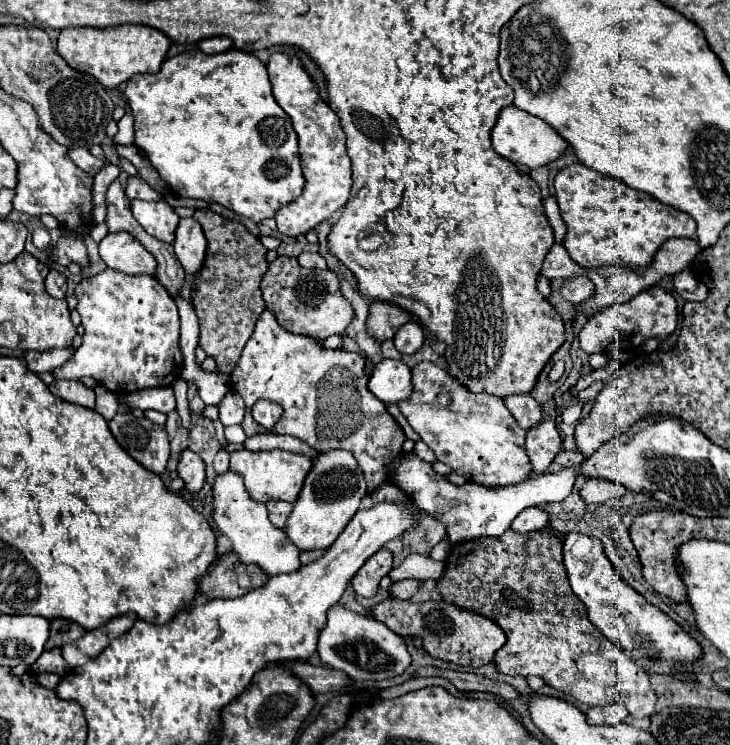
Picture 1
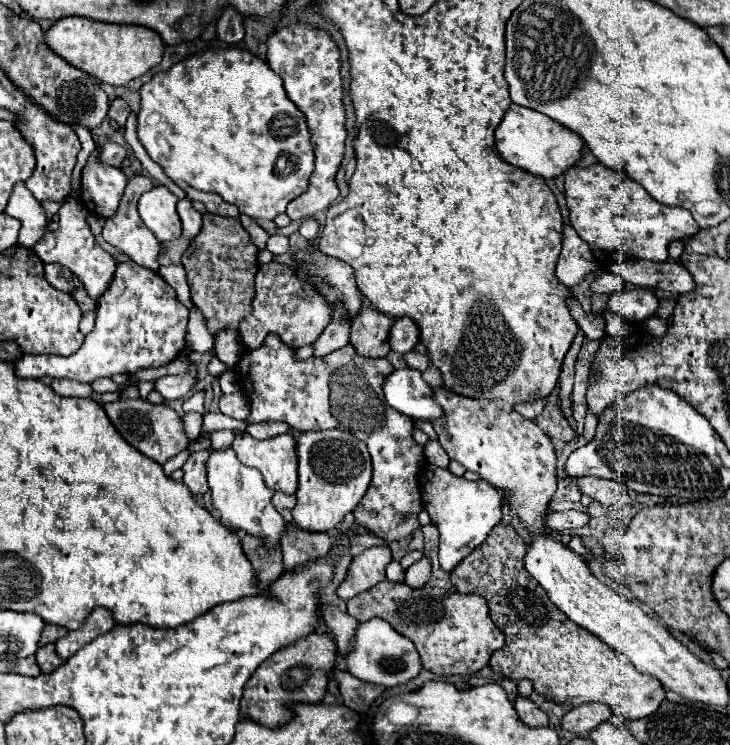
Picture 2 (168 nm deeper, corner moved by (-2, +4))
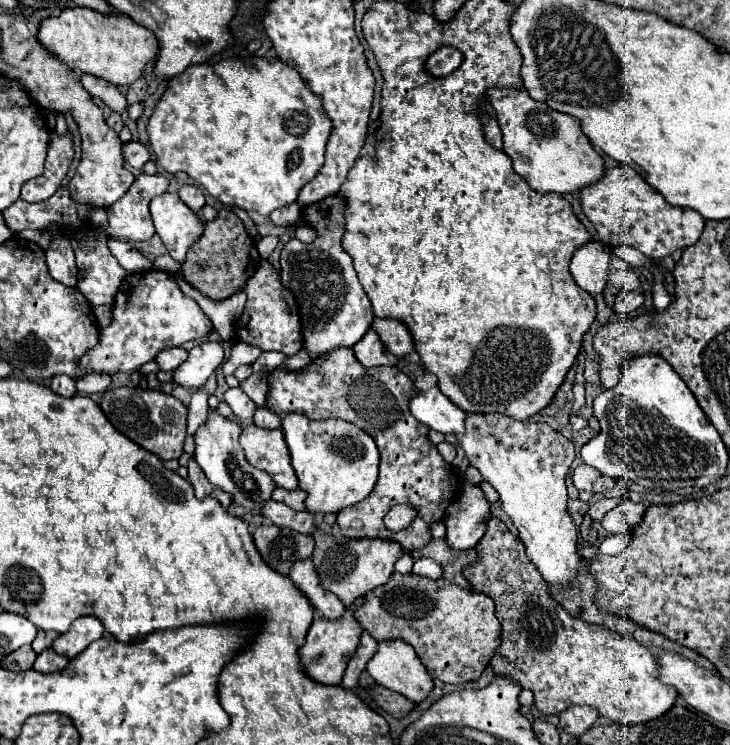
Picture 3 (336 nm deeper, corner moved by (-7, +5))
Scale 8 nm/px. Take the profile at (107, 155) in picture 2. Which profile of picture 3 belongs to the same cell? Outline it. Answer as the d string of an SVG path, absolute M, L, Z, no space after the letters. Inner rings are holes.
M127 142L123 144L123 160L125 164L131 164L133 168L141 170L143 164L151 160L151 152L141 142Z

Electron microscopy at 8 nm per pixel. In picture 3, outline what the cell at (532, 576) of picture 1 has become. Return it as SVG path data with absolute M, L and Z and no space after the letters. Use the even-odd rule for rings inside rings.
M499 518L487 522L487 532L475 548L479 556L477 562L463 568L463 576L475 592L483 592L495 602L495 616L503 628L503 642L491 658L491 668L497 676L505 676L517 682L521 688L527 688L535 694L535 708L543 714L559 714L569 706L581 704L591 706L601 712L601 716L611 718L621 724L641 724L653 718L659 718L669 710L677 696L675 690L657 680L657 660L655 656L641 646L635 638L621 636L597 624L587 624L573 618L553 596L547 582L531 566L525 556L523 542L513 536Z

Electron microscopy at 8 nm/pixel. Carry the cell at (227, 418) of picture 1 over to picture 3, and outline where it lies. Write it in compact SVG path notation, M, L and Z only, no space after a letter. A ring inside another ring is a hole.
M229 388L223 394L223 402L227 402L229 408L233 410L233 414L239 418L253 418L253 414L257 410L255 402L249 400L249 396L241 388Z

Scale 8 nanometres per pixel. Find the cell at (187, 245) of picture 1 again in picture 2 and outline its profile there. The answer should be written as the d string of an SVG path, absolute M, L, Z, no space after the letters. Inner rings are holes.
M188 197L184 199L178 199L178 215L182 219L182 237L190 239L196 237L196 233L200 233L200 227L202 227L202 215L192 207L192 201Z

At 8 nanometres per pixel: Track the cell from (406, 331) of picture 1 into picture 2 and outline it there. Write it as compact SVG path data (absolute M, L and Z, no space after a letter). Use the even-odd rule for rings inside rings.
M400 317L394 321L394 325L390 327L390 349L396 353L408 353L414 349L414 345L418 343L418 329L416 323L408 317Z

